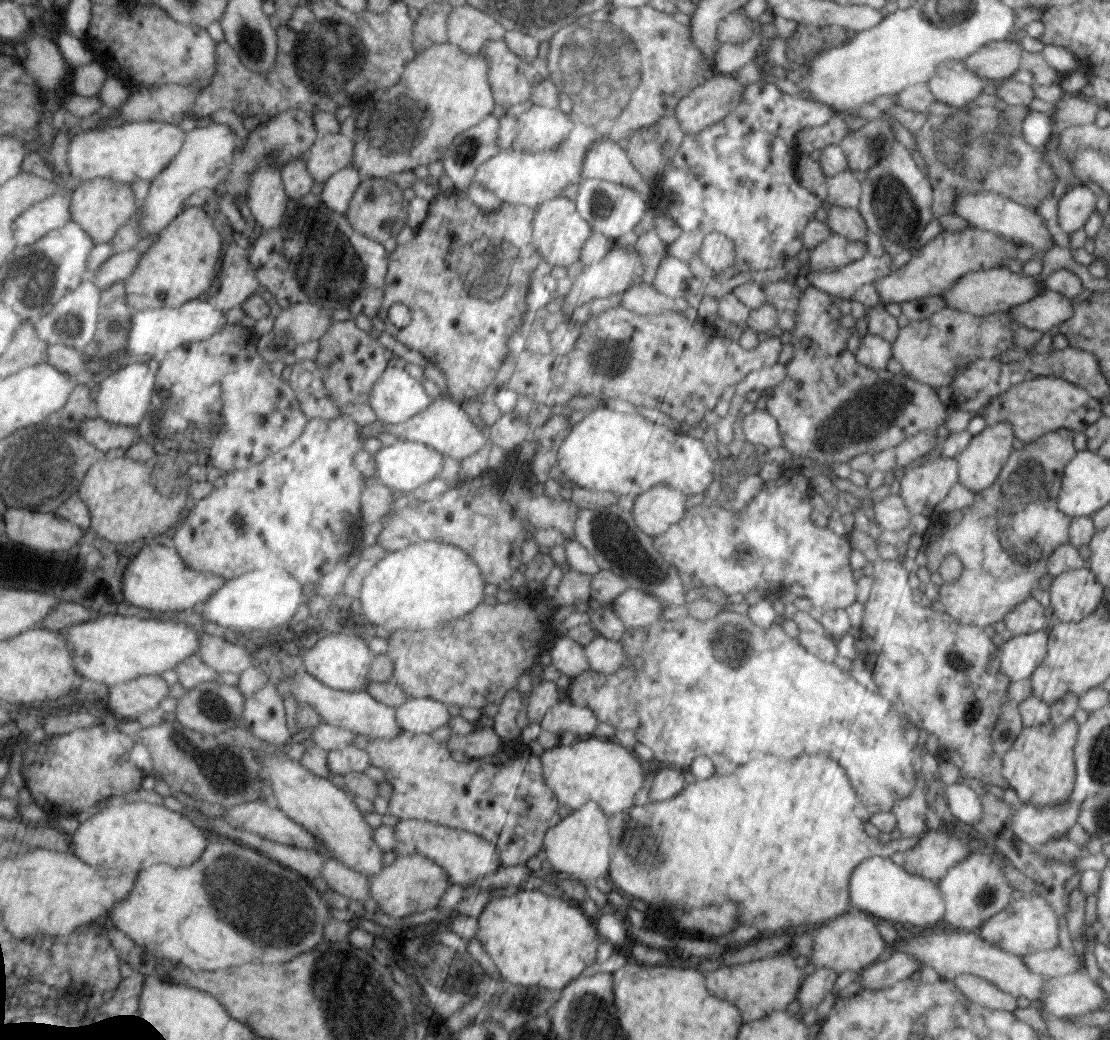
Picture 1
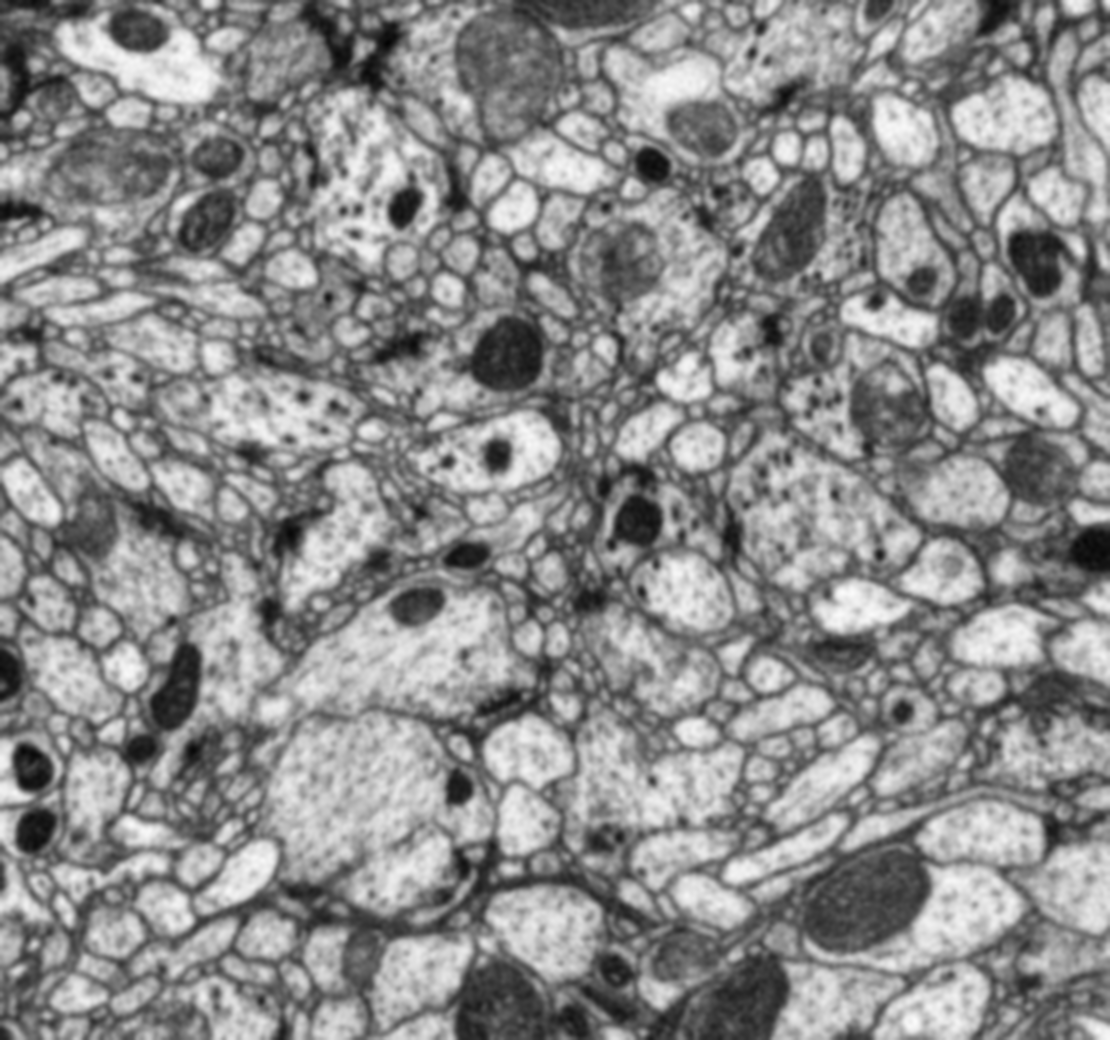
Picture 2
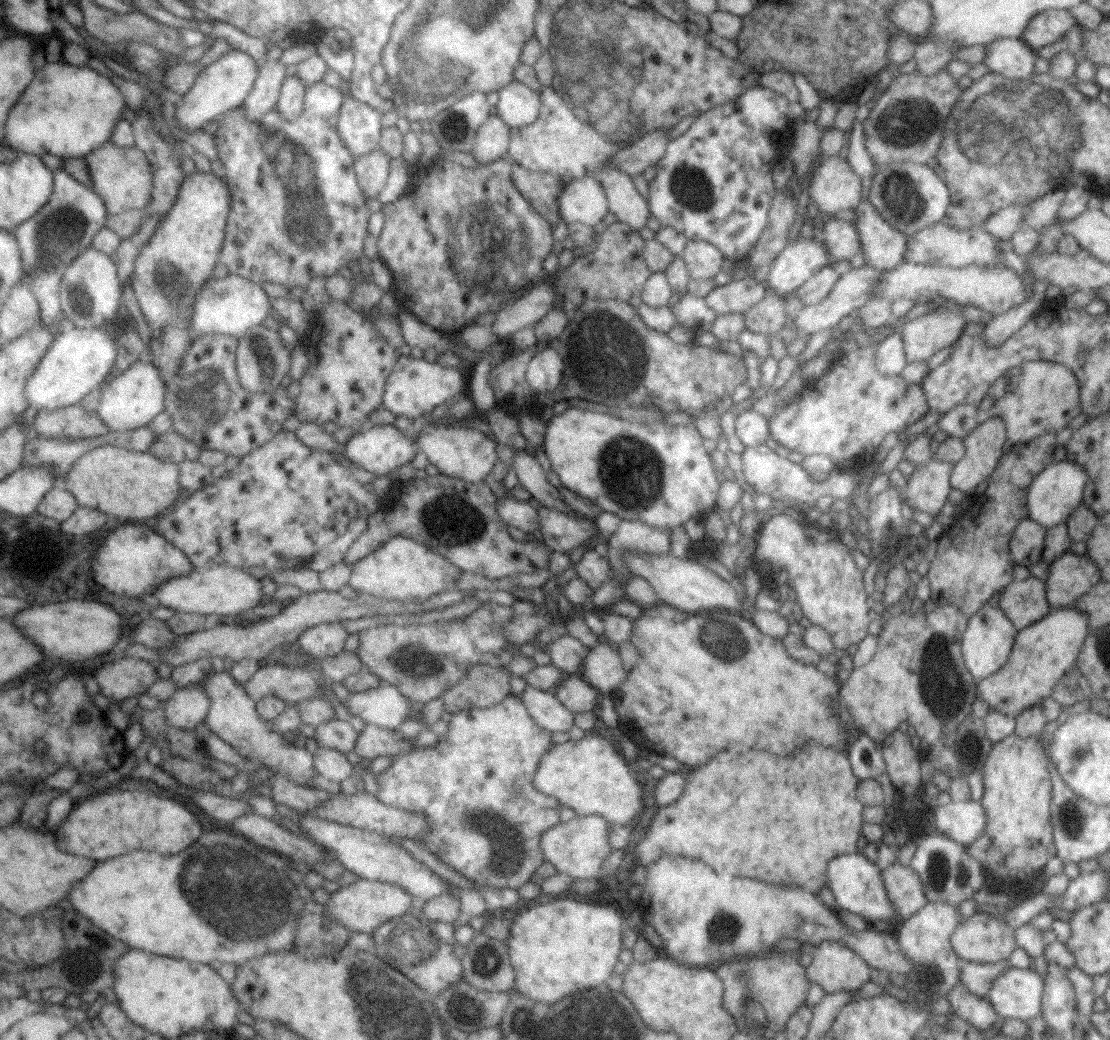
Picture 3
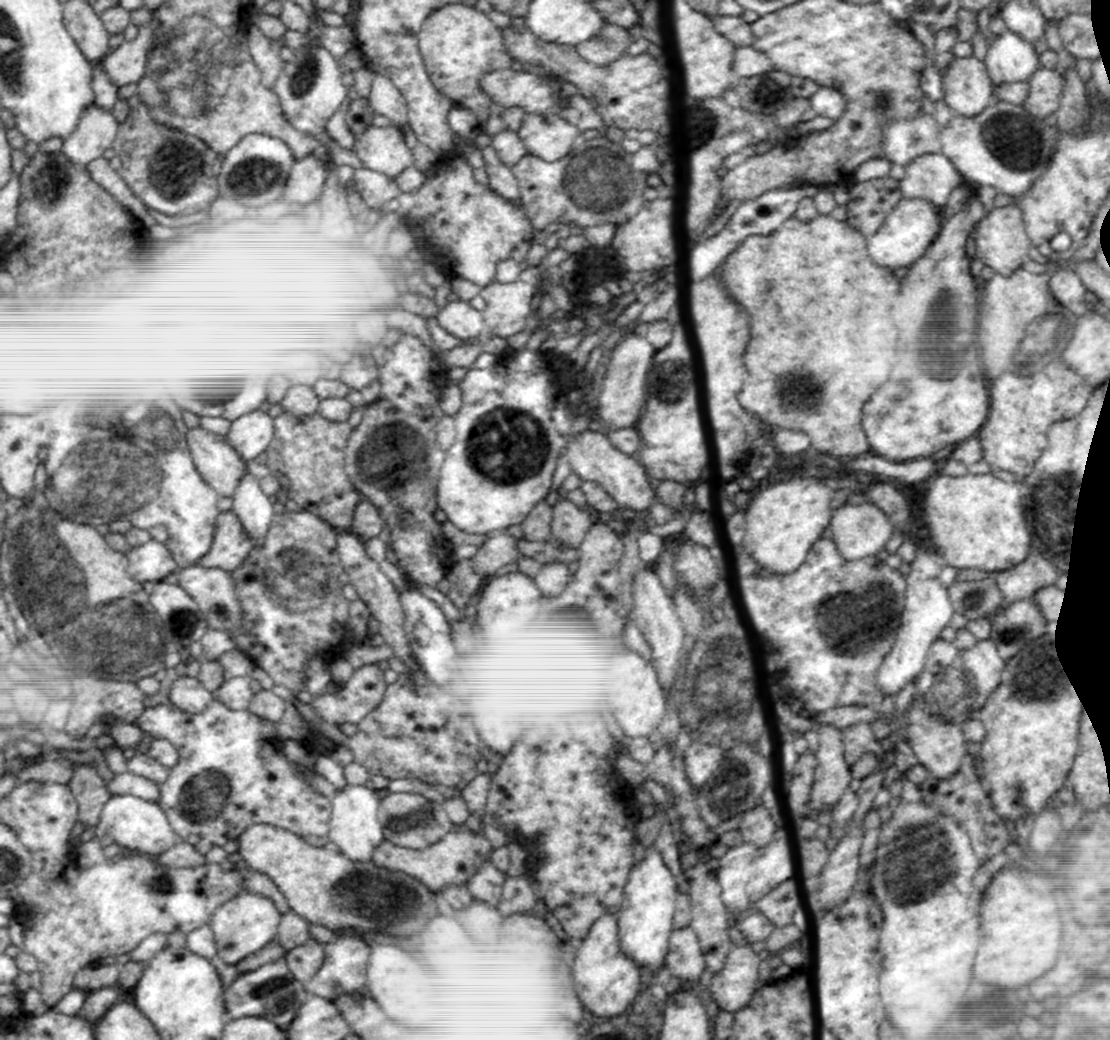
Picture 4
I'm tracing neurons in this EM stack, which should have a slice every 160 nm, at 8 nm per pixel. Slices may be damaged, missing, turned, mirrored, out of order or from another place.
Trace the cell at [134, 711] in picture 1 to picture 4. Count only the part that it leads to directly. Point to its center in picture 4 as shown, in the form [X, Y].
[734, 983]

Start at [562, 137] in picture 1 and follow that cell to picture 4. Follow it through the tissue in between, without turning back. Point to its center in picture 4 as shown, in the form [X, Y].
[151, 561]

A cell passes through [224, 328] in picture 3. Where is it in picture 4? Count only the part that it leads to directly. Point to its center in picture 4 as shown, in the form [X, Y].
[354, 826]

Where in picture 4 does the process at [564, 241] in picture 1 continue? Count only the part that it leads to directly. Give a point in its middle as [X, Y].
[230, 545]

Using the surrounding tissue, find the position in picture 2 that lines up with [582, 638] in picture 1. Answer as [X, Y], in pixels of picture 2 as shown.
[537, 621]

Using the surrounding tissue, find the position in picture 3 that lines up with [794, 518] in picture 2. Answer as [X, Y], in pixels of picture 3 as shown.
[294, 513]

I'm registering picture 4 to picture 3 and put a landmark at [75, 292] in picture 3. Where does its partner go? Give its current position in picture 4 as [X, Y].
[346, 996]

